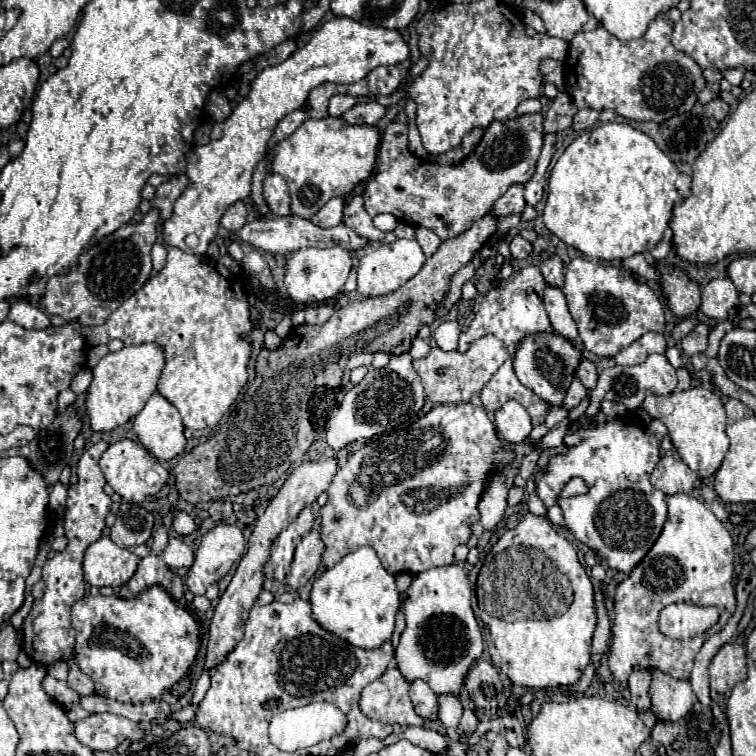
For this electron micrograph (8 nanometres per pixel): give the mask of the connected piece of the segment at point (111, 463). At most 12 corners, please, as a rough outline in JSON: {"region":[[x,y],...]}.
{"region":[[118,440],[100,458],[128,502],[158,494],[168,470],[141,443]]}

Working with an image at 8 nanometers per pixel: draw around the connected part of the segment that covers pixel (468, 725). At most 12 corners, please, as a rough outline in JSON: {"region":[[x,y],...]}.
{"region":[[470,708],[464,710],[460,730],[470,736],[478,726],[478,718]]}

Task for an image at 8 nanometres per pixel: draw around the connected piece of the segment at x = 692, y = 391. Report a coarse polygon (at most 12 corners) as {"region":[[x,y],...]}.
{"region":[[706,388],[645,398],[692,472],[710,478],[730,440]]}

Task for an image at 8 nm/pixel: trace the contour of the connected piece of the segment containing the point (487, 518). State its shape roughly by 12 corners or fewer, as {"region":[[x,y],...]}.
{"region":[[494,474],[478,504],[484,530],[494,532],[504,516],[508,490]]}

